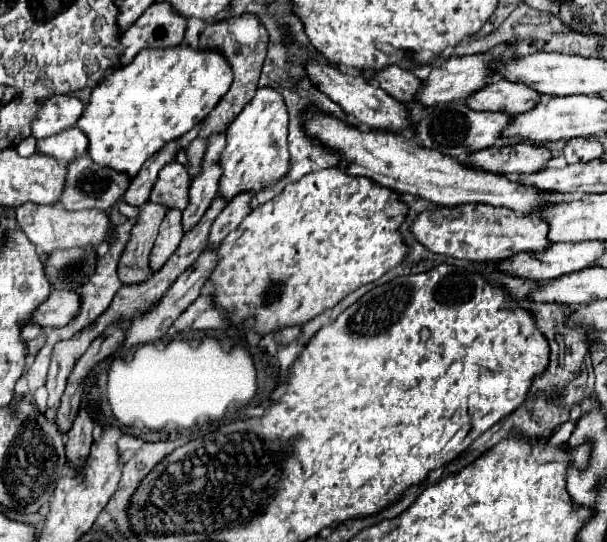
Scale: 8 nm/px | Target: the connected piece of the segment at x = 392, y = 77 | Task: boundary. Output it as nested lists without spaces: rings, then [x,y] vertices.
[[[398,66],[382,68],[382,72],[370,72],[368,78],[378,80],[382,90],[390,92],[390,96],[394,96],[394,100],[402,100],[404,104],[408,104],[420,88],[420,80],[412,72],[402,70]]]

